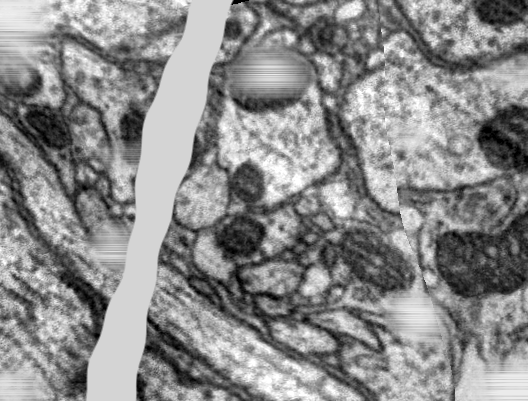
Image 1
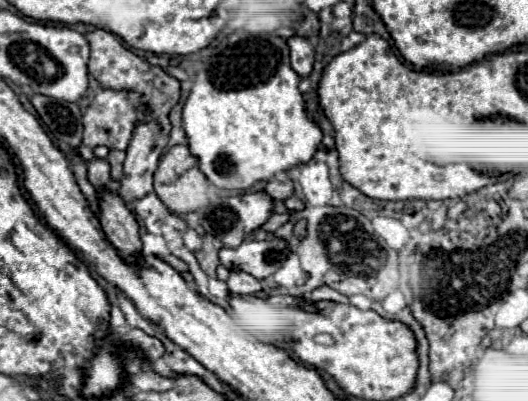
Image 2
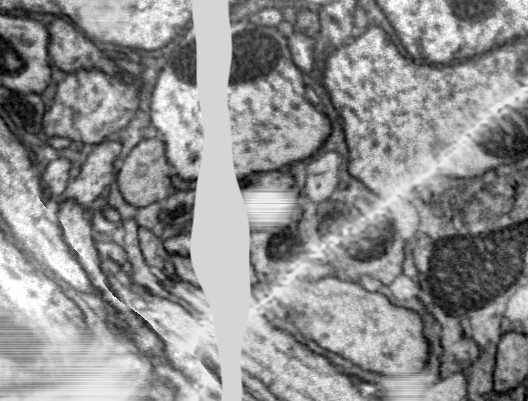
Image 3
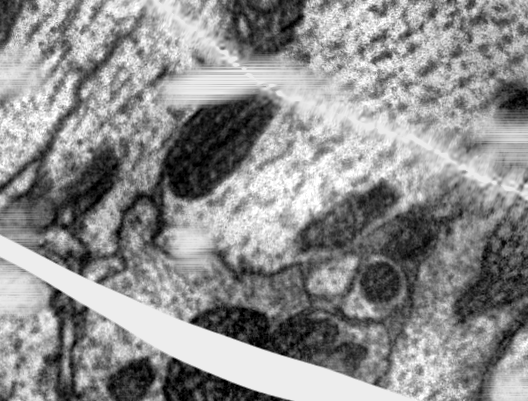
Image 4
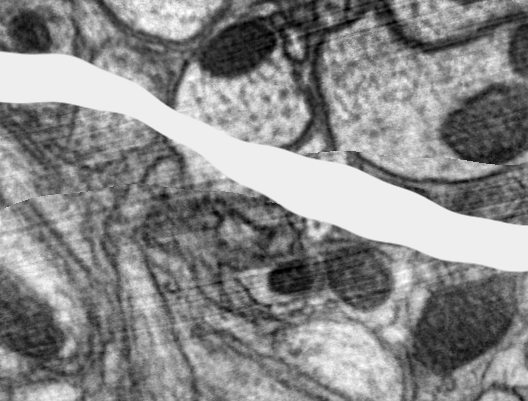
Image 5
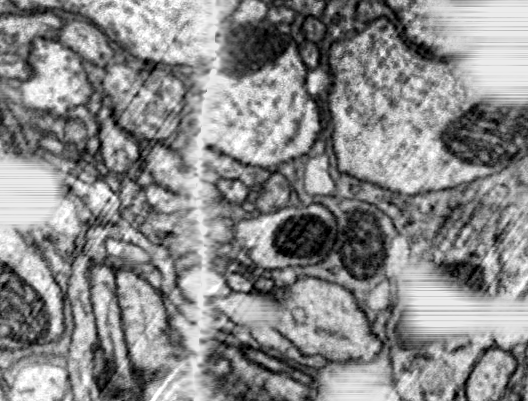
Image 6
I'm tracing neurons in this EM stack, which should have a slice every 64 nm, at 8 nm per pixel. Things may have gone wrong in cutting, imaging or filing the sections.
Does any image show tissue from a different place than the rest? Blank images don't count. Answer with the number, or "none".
4

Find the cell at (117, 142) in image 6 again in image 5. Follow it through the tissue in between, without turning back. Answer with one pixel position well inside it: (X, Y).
(97, 156)

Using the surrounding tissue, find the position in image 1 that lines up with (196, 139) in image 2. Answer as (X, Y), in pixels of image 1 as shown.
(224, 156)

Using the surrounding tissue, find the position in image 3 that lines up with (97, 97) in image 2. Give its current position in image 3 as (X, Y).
(63, 91)

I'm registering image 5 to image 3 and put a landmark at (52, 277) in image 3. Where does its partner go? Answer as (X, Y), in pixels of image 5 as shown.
(85, 276)

